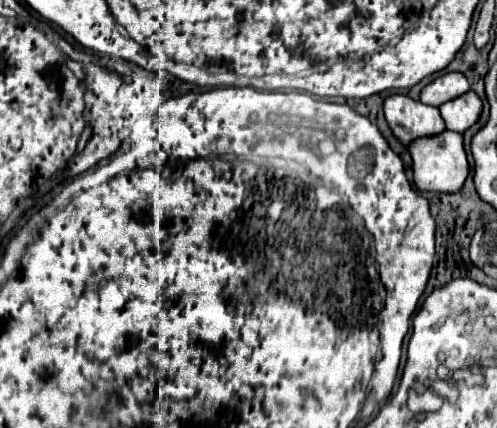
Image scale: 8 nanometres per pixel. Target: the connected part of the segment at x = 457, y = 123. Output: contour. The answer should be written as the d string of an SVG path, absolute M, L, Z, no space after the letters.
M469 91L453 101L447 101L445 105L439 107L439 113L447 125L447 129L463 133L469 129L481 115L481 99L475 95L475 91Z

